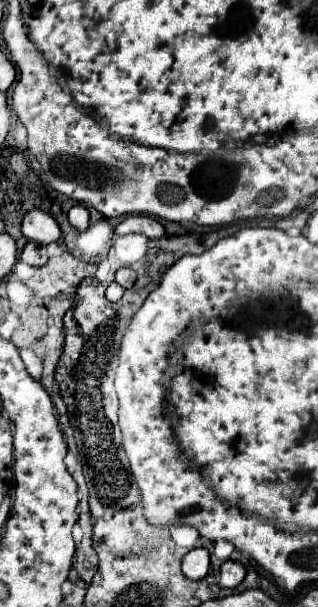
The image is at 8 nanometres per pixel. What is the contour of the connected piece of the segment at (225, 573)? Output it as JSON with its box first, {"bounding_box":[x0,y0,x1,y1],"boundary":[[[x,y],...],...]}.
{"bounding_box":[220,561,246,589],"boundary":[[[224,561],[220,567],[220,587],[224,589],[234,589],[242,583],[246,575],[246,569],[238,561]]]}

